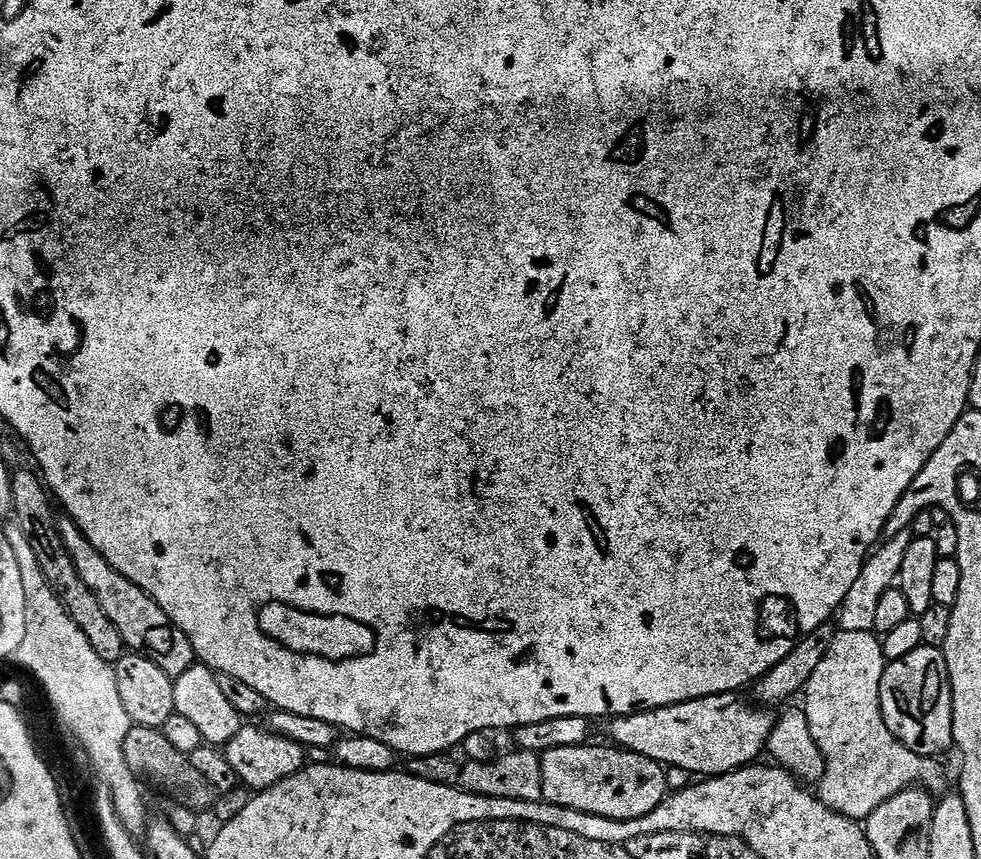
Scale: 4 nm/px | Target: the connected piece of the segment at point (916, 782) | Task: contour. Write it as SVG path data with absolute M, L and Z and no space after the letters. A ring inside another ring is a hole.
M840 630L832 639L830 650L826 650L826 658L822 658L822 663L818 670L814 670L802 693L805 699L802 700L802 707L806 722L810 722L810 734L814 734L814 742L818 742L818 750L822 750L824 759L824 776L818 785L820 801L830 810L857 822L867 820L874 810L878 810L878 806L882 806L882 802L890 802L890 798L902 790L919 786L933 794L940 794L947 789L944 787L948 784L939 759L914 754L914 750L894 738L890 726L886 726L880 701L885 667L884 645L875 631L846 633Z

